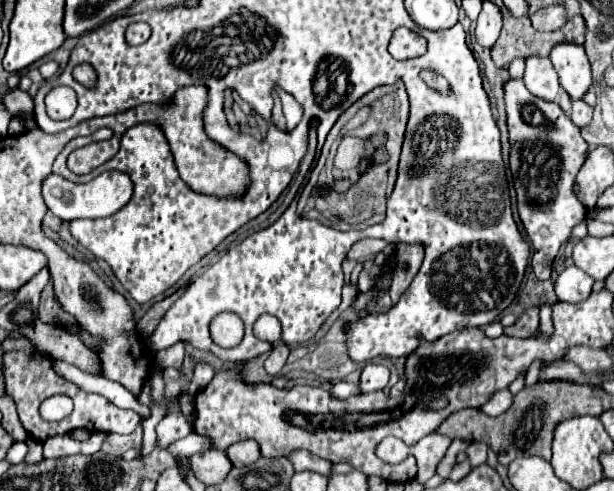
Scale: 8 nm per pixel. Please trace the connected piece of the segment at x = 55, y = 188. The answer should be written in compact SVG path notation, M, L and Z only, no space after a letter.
M102 172L94 180L86 184L74 184L62 176L51 174L42 182L42 196L50 212L58 218L74 220L74 218L104 218L118 212L132 196L132 180L124 172Z

